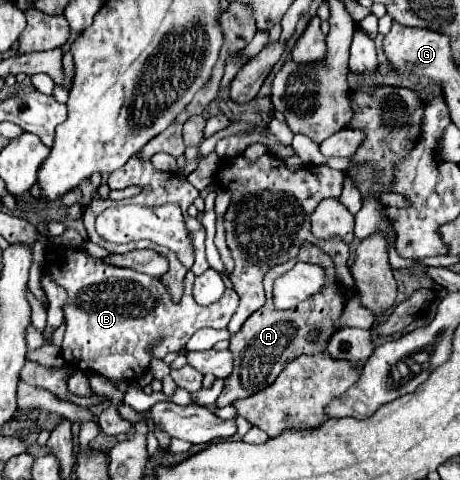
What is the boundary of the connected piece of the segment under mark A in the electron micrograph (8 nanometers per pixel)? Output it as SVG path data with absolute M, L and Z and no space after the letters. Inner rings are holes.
M304 242L296 260L300 262L308 262L308 264L318 264L322 268L326 268L326 282L322 286L322 290L318 294L312 294L310 298L306 298L304 302L300 302L296 308L290 310L276 310L274 302L272 302L272 288L274 288L274 280L282 274L286 274L292 266L294 260L288 260L280 266L274 266L266 272L264 276L264 288L266 288L266 304L256 310L256 314L252 314L244 326L238 330L238 334L232 334L230 338L230 352L236 358L236 366L232 376L228 376L228 380L224 380L224 390L216 400L216 408L228 406L240 398L248 398L264 388L268 388L278 374L282 372L282 368L292 362L294 358L302 356L302 354L316 354L316 352L324 352L328 338L332 334L332 326L334 320L342 314L344 310L344 294L340 290L340 284L334 278L334 270L332 270L332 260L314 244ZM318 332L318 336L314 340L310 340L310 334Z

